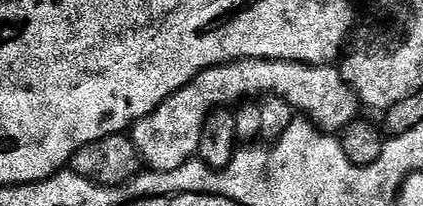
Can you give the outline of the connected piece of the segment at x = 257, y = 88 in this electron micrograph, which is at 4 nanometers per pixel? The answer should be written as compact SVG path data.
M238 59L197 73L189 85L177 89L153 113L136 121L129 138L150 170L181 169L181 165L198 156L203 126L212 111L271 96L284 99L292 111L310 119L324 133L341 133L361 115L359 98L343 79L338 66L314 67L280 59Z

